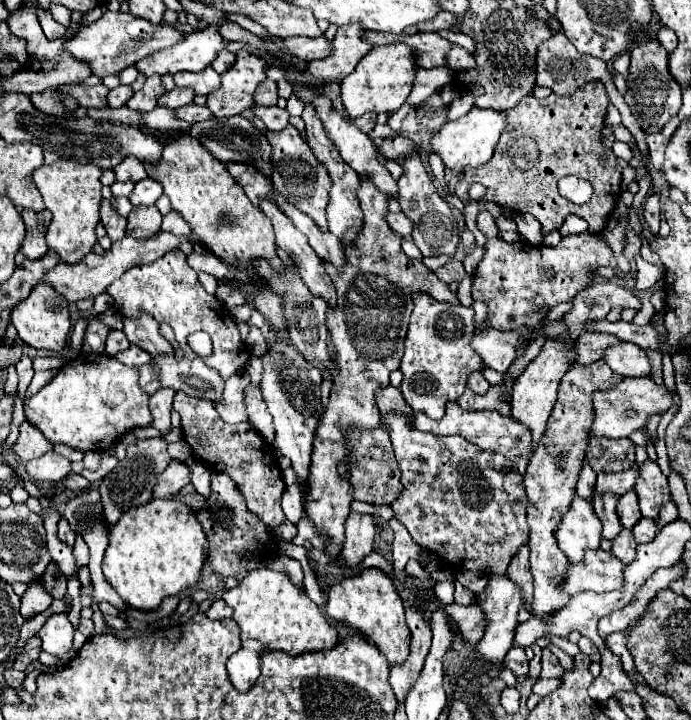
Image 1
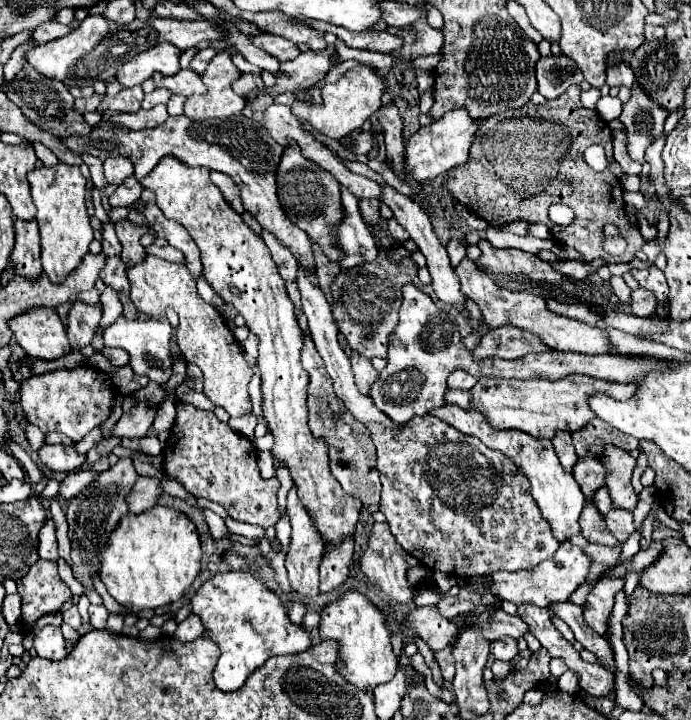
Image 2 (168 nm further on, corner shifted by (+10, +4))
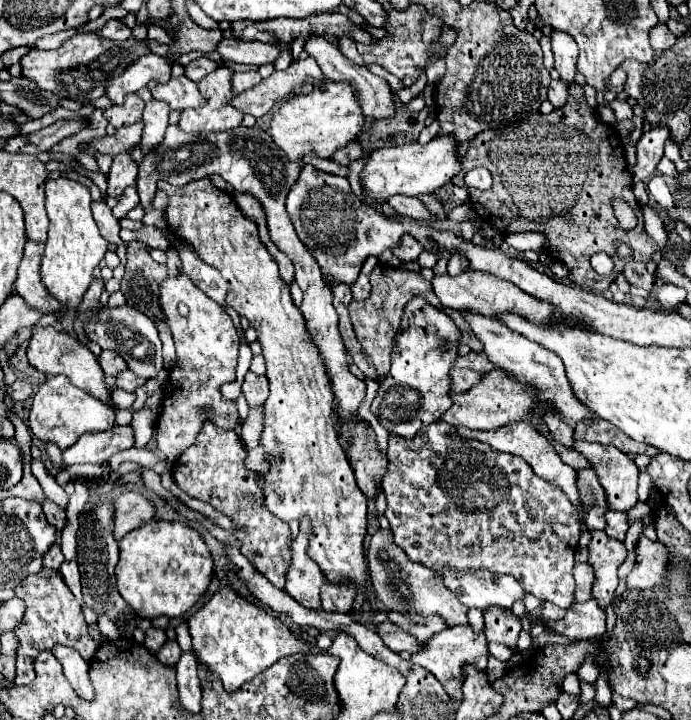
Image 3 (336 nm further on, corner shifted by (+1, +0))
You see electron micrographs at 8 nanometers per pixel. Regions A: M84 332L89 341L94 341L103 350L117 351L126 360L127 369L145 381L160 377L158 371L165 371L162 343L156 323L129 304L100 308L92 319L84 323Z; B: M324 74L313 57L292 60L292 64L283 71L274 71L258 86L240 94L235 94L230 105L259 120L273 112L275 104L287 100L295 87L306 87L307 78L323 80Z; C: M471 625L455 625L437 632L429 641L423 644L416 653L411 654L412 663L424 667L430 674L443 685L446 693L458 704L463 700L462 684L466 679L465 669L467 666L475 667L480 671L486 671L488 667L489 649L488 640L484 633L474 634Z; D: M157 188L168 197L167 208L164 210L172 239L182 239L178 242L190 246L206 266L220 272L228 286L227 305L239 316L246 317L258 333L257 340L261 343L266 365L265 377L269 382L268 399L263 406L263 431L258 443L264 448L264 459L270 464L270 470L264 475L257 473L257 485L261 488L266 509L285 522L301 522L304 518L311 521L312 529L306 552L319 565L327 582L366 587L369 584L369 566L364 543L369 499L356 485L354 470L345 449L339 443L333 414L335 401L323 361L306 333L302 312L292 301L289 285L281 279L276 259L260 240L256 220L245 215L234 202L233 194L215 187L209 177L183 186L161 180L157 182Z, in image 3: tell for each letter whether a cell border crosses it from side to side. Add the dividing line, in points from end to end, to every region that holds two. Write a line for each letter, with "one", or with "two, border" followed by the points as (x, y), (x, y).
A: one
B: one
C: one
D: one

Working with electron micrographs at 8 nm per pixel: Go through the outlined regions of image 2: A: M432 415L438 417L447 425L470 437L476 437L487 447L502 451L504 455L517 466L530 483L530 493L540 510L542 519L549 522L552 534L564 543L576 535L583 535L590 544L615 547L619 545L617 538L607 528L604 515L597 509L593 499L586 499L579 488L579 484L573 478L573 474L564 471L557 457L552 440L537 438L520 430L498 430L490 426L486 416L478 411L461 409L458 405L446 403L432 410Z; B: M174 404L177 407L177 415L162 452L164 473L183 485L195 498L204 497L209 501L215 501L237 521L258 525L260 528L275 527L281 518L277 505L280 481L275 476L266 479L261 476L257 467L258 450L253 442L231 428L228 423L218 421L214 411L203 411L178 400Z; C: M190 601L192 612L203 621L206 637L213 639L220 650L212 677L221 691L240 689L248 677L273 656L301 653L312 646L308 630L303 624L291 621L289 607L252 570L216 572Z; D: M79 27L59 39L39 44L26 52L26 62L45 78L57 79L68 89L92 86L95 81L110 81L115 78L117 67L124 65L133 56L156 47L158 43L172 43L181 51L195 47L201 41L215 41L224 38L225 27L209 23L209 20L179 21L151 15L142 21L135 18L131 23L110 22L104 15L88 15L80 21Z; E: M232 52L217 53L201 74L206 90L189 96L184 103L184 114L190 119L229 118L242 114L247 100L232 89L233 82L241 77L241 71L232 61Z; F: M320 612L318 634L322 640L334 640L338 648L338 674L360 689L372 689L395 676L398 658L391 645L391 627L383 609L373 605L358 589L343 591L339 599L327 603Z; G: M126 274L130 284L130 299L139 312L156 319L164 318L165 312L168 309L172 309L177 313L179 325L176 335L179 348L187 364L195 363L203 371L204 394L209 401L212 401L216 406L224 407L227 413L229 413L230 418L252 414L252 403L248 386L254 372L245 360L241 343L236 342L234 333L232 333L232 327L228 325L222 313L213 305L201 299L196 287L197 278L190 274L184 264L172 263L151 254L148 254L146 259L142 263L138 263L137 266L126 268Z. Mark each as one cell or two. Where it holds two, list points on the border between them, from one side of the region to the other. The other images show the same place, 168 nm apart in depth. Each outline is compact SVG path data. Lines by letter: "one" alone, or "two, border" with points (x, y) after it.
A: two, border (586, 499), (578, 518), (580, 534)
B: one
C: one
D: one
E: one
F: one
G: one

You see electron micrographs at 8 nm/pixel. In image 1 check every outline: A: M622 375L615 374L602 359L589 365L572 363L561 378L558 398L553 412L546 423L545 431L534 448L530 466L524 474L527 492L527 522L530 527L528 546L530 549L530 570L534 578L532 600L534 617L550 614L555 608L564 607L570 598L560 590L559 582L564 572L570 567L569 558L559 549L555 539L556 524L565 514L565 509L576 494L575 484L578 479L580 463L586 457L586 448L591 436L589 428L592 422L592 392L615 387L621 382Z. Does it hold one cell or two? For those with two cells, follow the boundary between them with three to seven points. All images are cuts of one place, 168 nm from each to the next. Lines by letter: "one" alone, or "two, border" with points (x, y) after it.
A: one

